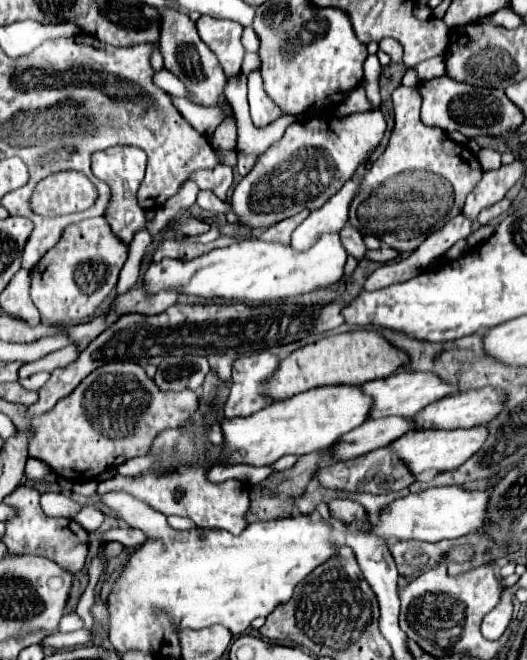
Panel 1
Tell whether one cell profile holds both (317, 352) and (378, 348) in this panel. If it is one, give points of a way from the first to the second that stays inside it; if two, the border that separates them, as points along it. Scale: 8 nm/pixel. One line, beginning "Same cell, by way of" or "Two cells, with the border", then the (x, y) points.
Same cell, by way of (356, 354)

